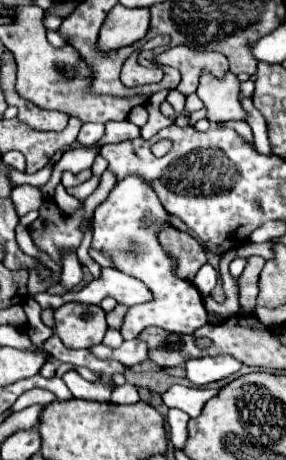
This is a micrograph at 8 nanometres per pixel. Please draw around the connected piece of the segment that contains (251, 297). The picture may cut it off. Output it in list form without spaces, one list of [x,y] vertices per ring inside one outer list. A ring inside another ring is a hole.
[[[249,256],[247,266],[239,276],[239,306],[245,310],[253,312],[257,308],[257,294],[259,294],[257,282],[263,266],[265,266],[265,258]]]

